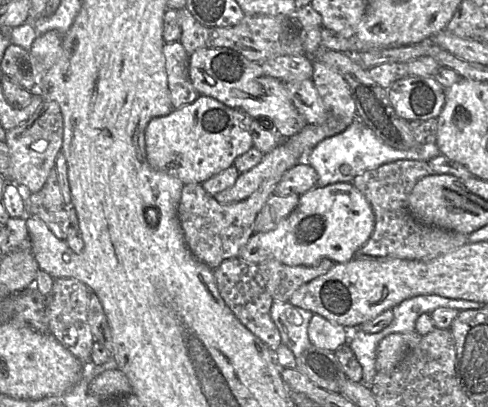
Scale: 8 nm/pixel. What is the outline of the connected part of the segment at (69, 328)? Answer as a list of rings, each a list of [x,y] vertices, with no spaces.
[[[56,278],[49,294],[49,304],[45,307],[49,332],[82,364],[91,360],[95,342],[87,318],[90,289],[75,278]]]

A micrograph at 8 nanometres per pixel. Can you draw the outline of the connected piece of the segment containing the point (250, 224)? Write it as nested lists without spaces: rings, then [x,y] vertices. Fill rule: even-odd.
[[[269,177],[247,199],[221,204],[214,196],[208,194],[201,184],[184,185],[178,205],[178,219],[183,231],[185,242],[199,261],[211,269],[216,269],[223,261],[238,257],[241,248],[255,233],[256,217],[282,177]]]

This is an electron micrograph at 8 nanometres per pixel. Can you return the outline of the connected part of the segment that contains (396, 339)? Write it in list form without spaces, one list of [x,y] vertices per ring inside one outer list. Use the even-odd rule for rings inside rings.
[[[416,331],[393,333],[383,338],[376,350],[376,371],[390,372],[421,339]]]

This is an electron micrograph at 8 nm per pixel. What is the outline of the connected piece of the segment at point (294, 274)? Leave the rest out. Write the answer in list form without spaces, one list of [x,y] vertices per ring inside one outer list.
[[[270,259],[258,266],[273,299],[288,302],[300,286],[325,274],[333,264],[332,260],[323,259],[311,266],[289,266]]]

